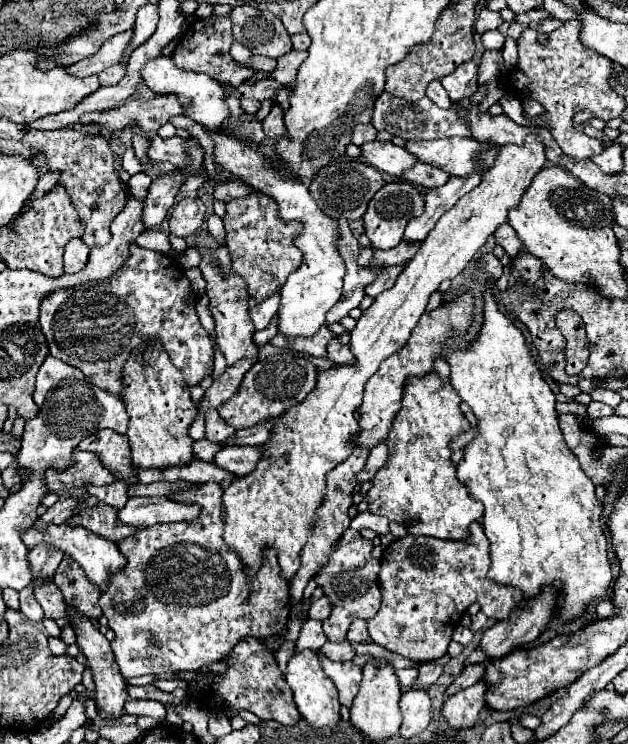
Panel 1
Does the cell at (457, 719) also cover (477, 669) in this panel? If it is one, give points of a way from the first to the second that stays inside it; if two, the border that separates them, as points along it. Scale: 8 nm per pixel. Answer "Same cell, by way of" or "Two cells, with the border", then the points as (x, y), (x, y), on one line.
Two cells, with the border (444, 701), (447, 701), (457, 692), (466, 690), (469, 686), (474, 686), (477, 682), (482, 681)

